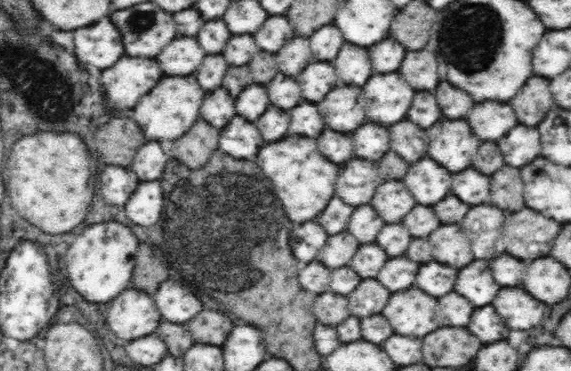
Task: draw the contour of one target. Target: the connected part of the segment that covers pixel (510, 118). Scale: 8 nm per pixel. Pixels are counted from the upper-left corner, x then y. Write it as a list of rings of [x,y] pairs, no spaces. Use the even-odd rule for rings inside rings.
[[[480,102],[468,112],[466,120],[474,130],[474,136],[486,142],[500,140],[518,124],[514,110],[502,102]]]

